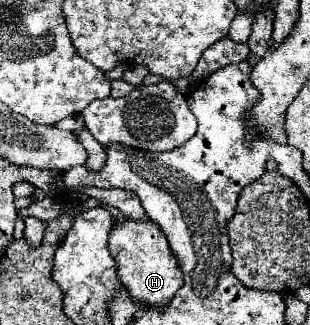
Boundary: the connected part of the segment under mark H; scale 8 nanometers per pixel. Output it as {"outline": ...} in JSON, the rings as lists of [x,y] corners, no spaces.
{"outline":[[[128,219],[124,223],[116,223],[110,231],[110,253],[118,261],[118,275],[122,283],[128,287],[128,293],[134,301],[142,303],[150,309],[164,309],[174,293],[182,287],[182,271],[174,251],[170,249],[166,235],[152,221],[134,221]]]}

